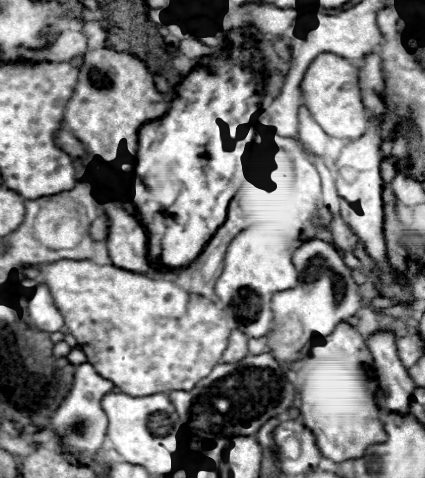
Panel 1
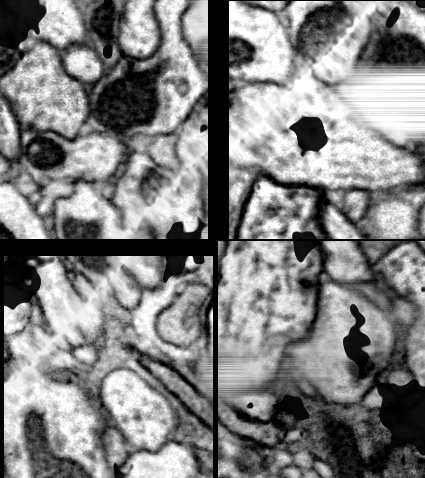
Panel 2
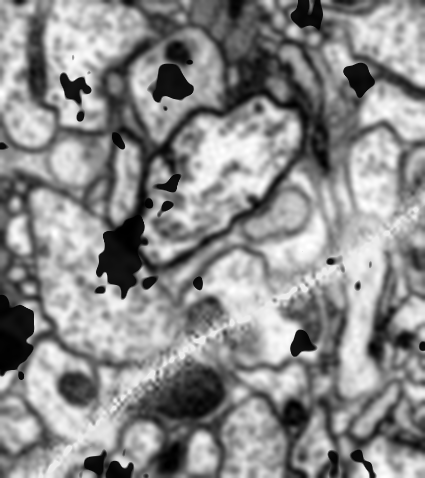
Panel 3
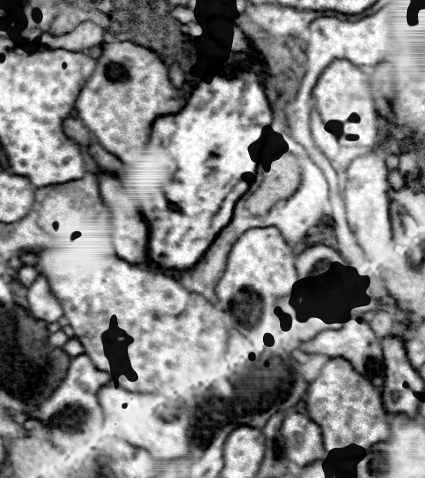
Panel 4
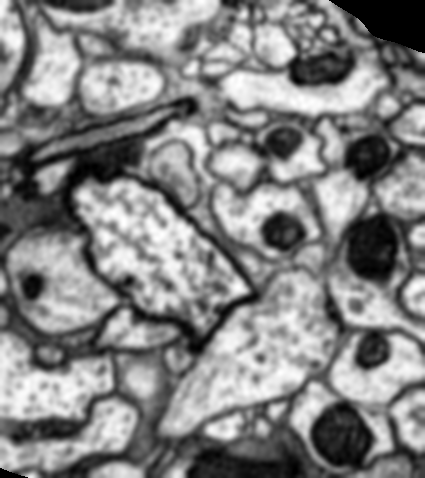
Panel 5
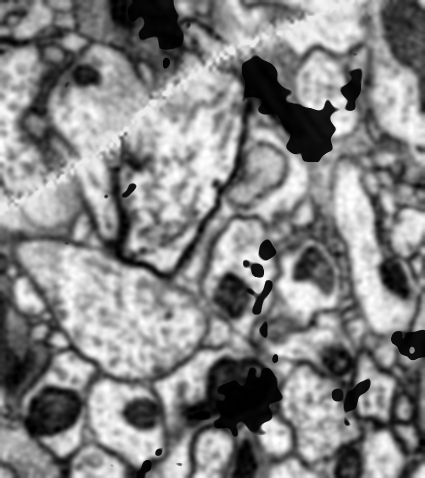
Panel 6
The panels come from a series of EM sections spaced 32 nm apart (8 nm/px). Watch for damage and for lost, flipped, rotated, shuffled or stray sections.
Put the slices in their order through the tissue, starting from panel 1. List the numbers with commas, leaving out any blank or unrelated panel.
1, 4, 3, 6, 2, 5

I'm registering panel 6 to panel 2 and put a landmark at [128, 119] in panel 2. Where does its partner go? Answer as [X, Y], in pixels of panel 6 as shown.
[242, 369]

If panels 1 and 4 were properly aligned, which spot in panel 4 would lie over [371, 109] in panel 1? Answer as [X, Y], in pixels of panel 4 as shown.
[384, 119]

